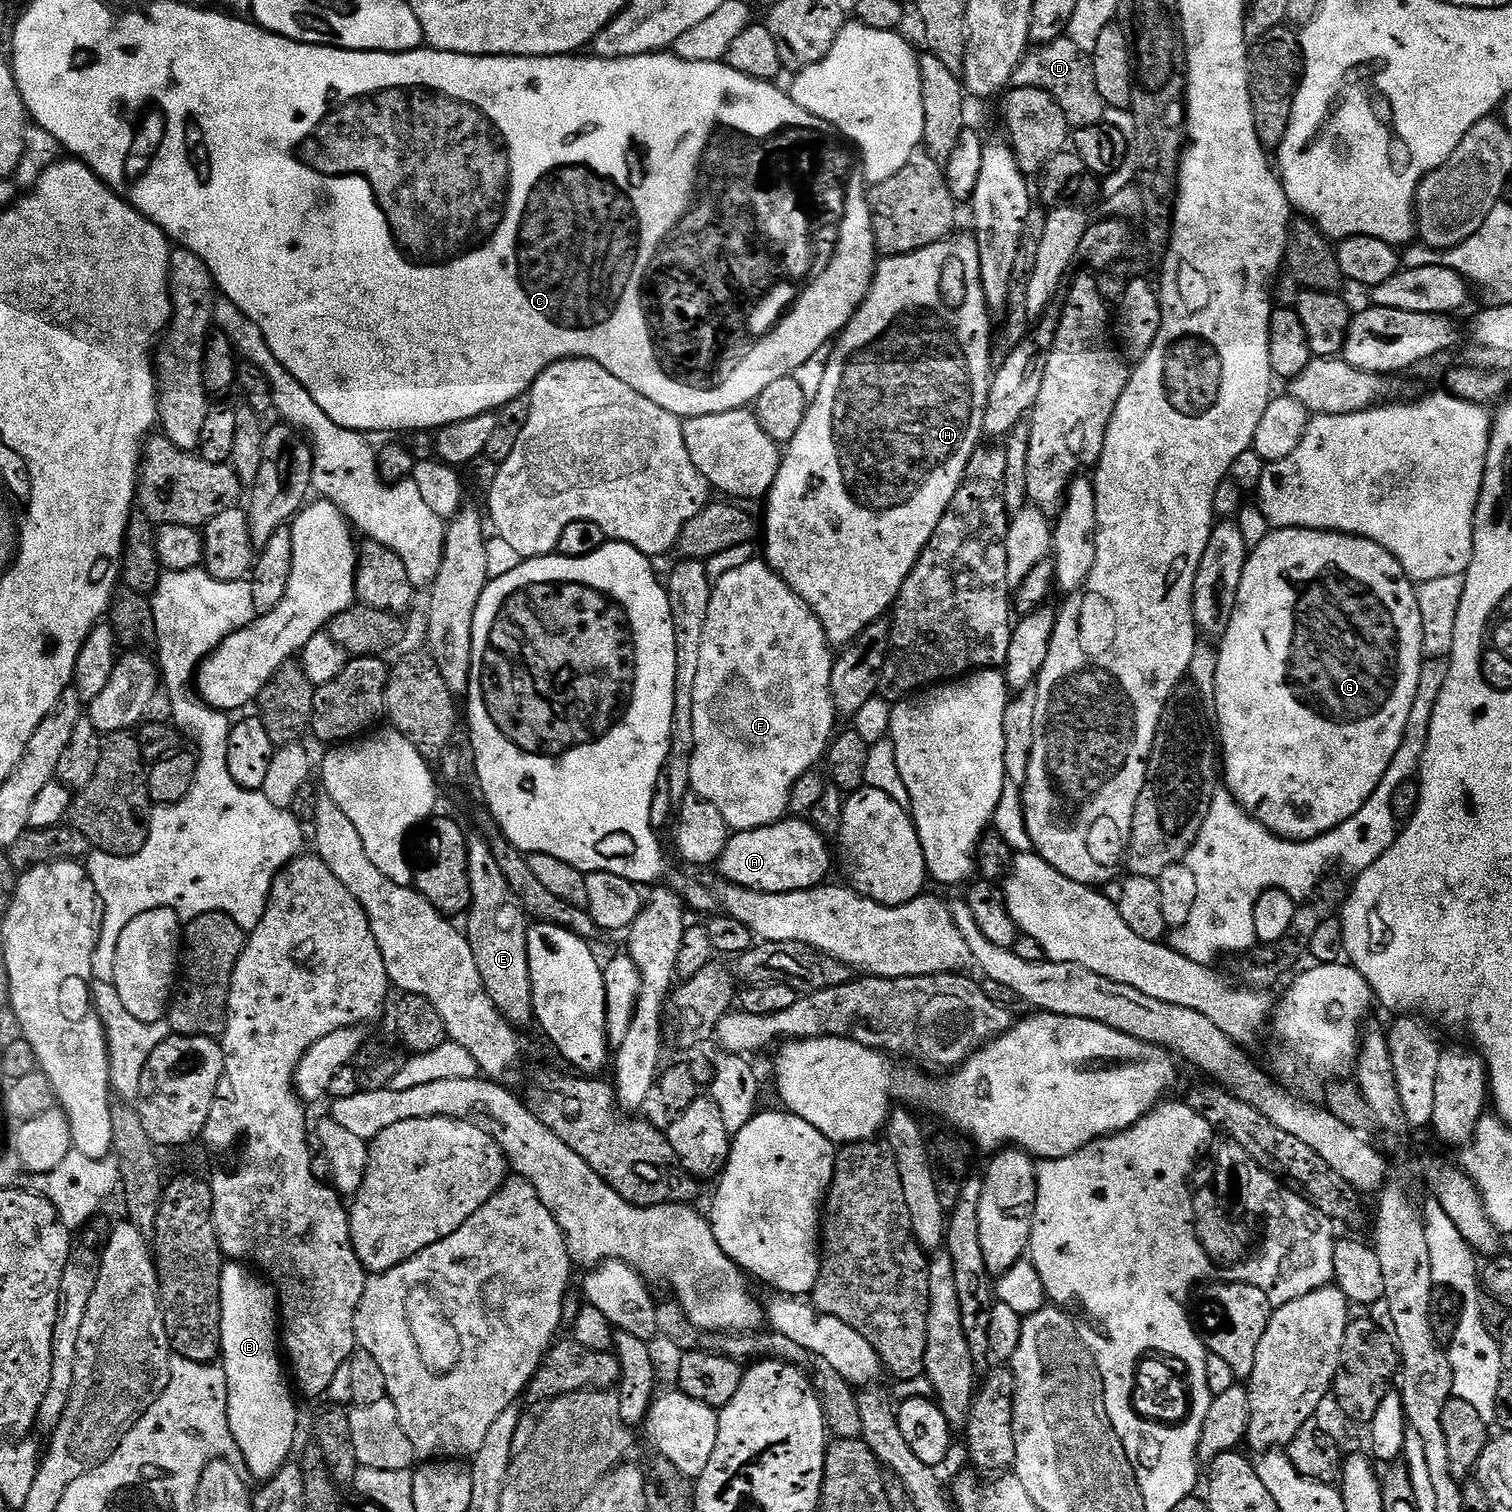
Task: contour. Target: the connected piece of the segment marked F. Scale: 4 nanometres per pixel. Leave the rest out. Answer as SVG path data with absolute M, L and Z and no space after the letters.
M753 558L738 570L730 570L730 574L715 577L710 598L710 610L706 610L706 627L702 630L702 646L698 653L698 675L694 678L694 694L692 695L692 718L694 722L694 738L692 761L690 762L691 791L706 802L718 806L718 814L728 823L729 829L745 832L762 826L777 824L789 815L788 799L790 790L802 774L813 771L816 763L825 759L828 745L834 739L832 727L838 723L836 707L830 694L830 674L834 659L826 634L822 630L822 622L794 594L794 590L777 572L768 567L763 559Z

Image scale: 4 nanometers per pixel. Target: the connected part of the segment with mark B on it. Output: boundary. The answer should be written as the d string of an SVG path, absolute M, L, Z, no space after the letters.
M225 1263L219 1284L222 1306L220 1365L227 1378L227 1418L237 1453L249 1472L263 1482L283 1468L289 1459L298 1428L298 1412L292 1396L286 1366L280 1348L279 1301L276 1290L259 1275L254 1276L243 1263Z

